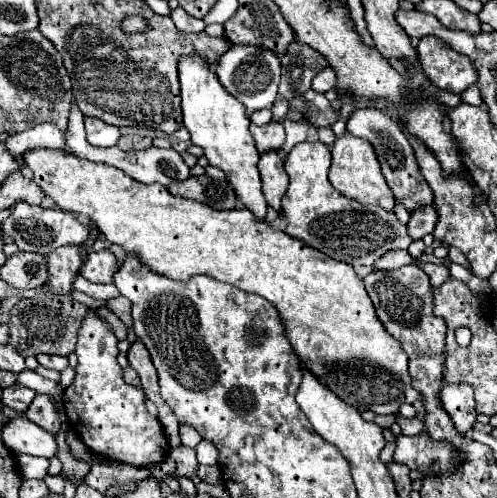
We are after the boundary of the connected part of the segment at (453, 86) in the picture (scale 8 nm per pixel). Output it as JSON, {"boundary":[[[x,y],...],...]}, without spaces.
{"boundary":[[[434,36],[422,38],[416,52],[424,74],[440,90],[462,94],[466,88],[478,82],[472,60],[440,44]]]}

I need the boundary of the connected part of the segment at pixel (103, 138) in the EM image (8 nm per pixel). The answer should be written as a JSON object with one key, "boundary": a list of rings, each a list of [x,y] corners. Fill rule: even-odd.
{"boundary":[[[84,118],[84,126],[88,142],[94,146],[114,146],[120,138],[120,130],[100,118]]]}

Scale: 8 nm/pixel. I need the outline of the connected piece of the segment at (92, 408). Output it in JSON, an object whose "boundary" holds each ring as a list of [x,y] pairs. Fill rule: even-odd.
{"boundary":[[[88,308],[78,330],[76,378],[72,386],[64,390],[62,398],[68,424],[92,452],[104,456],[106,460],[116,460],[140,468],[160,464],[170,450],[168,438],[158,418],[146,410],[144,390],[124,382],[122,368],[116,362],[116,344],[118,338],[114,336],[112,326],[102,320],[94,308]]]}

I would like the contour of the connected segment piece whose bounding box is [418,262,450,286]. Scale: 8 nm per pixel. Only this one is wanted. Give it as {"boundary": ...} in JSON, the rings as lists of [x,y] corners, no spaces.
{"boundary":[[[418,262],[418,266],[428,274],[432,284],[442,284],[446,280],[446,276],[450,276],[448,268],[444,264],[432,264],[432,262]]]}

